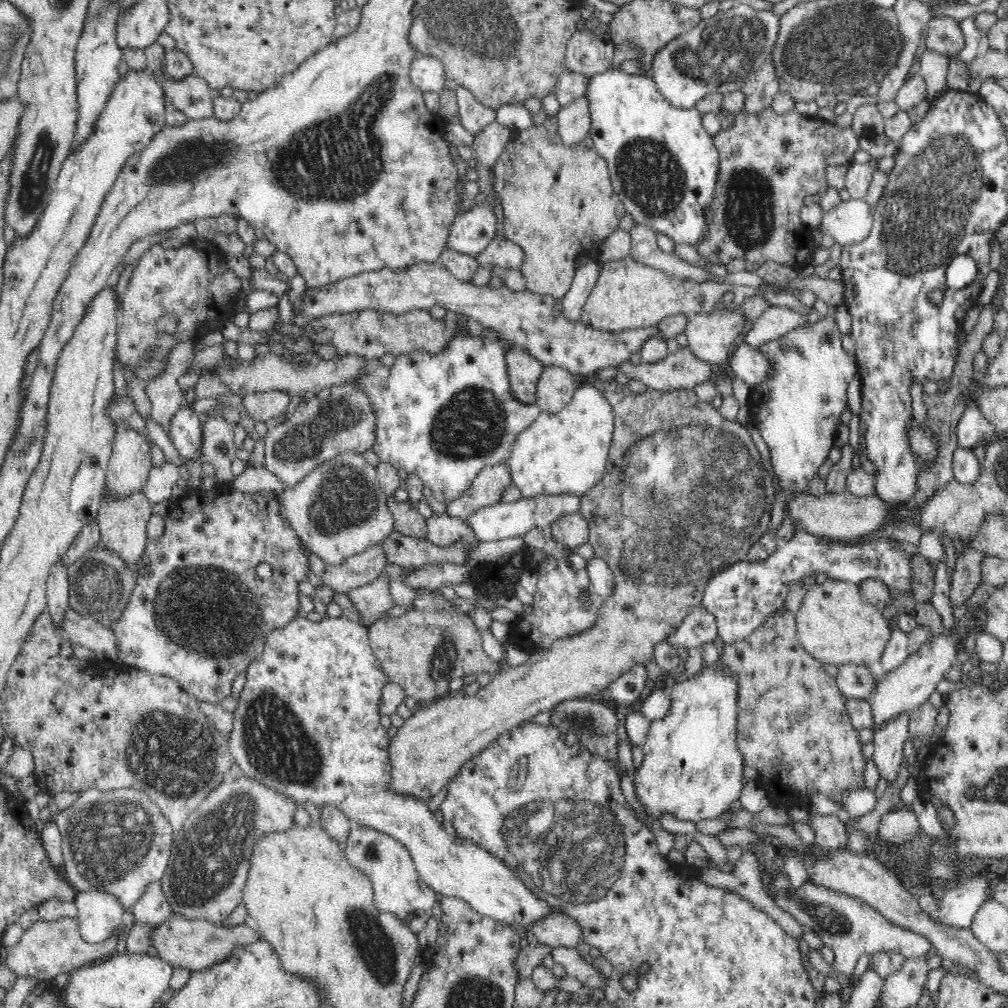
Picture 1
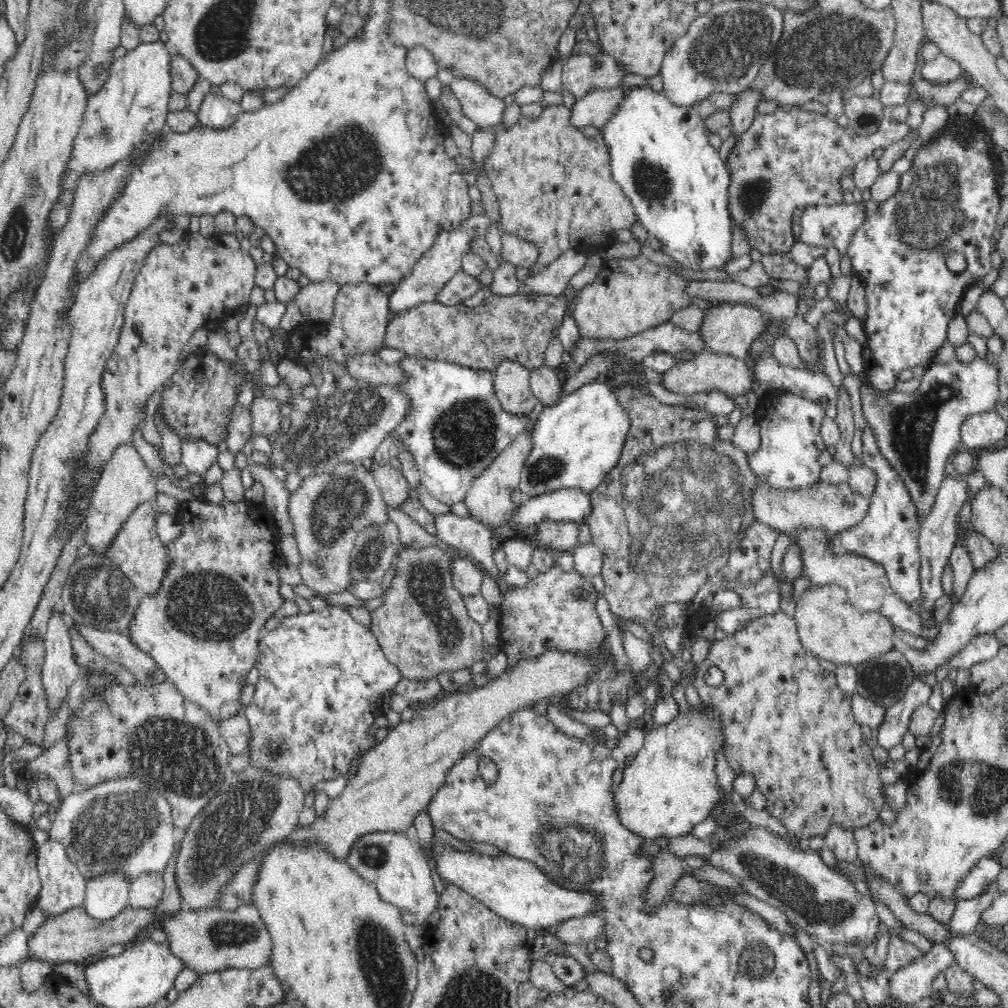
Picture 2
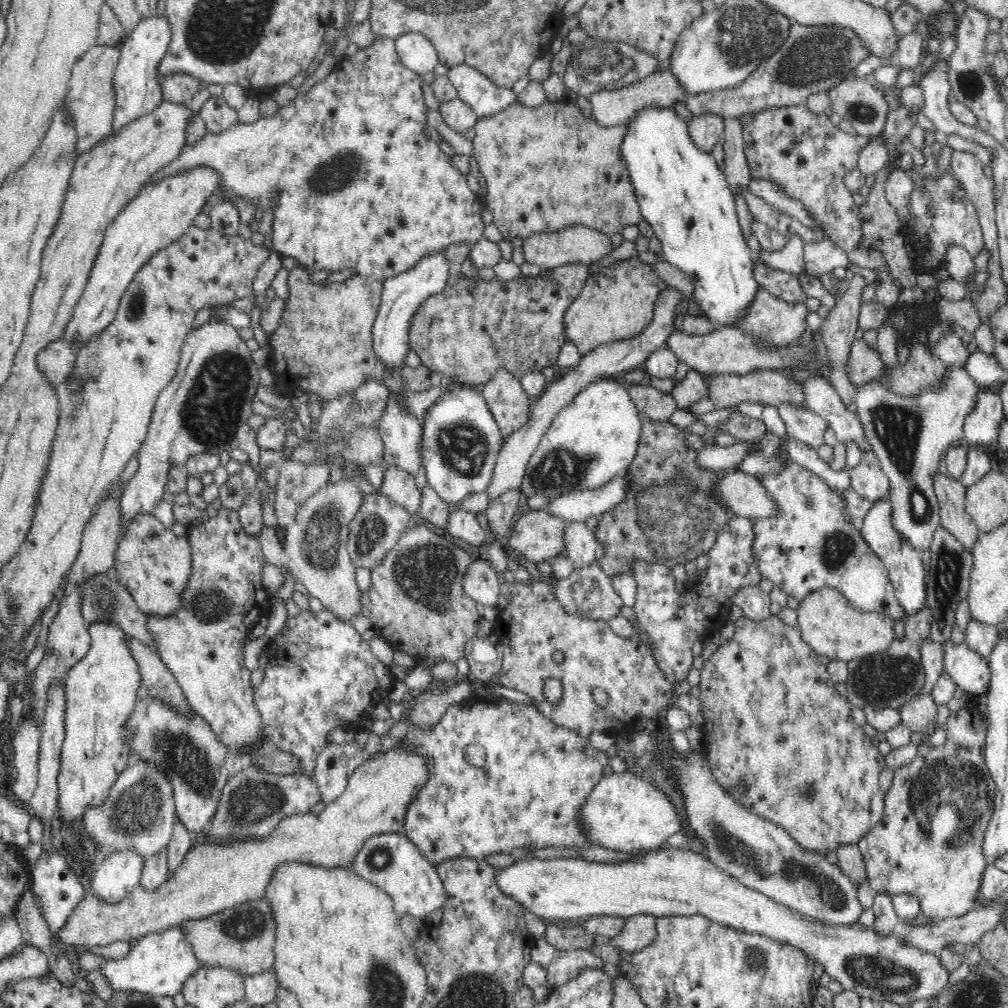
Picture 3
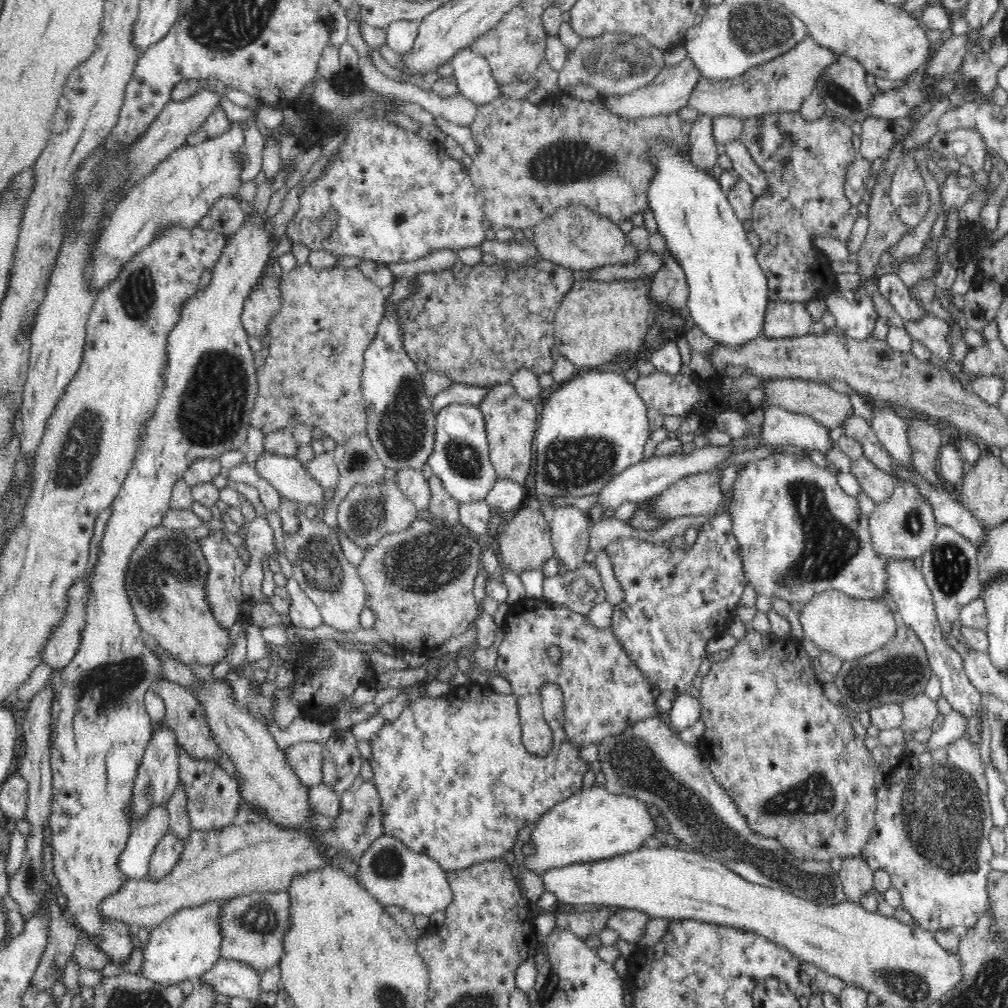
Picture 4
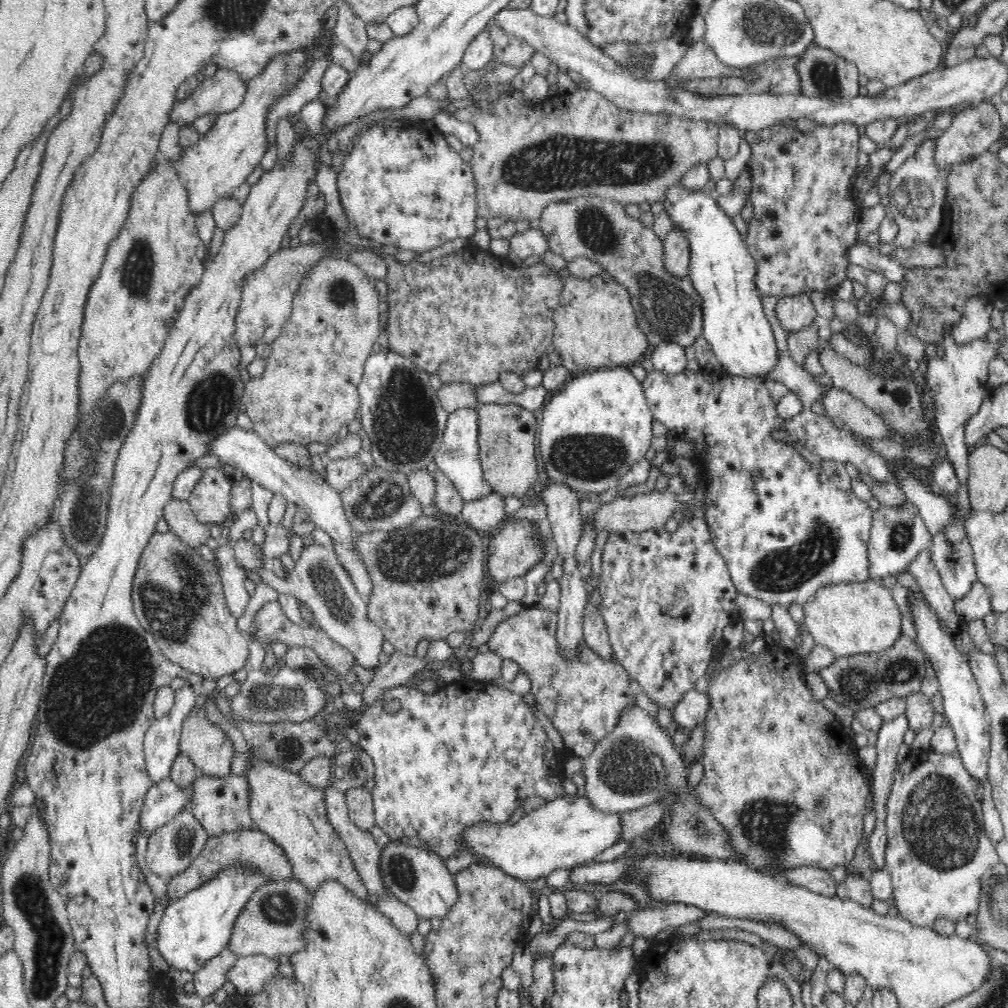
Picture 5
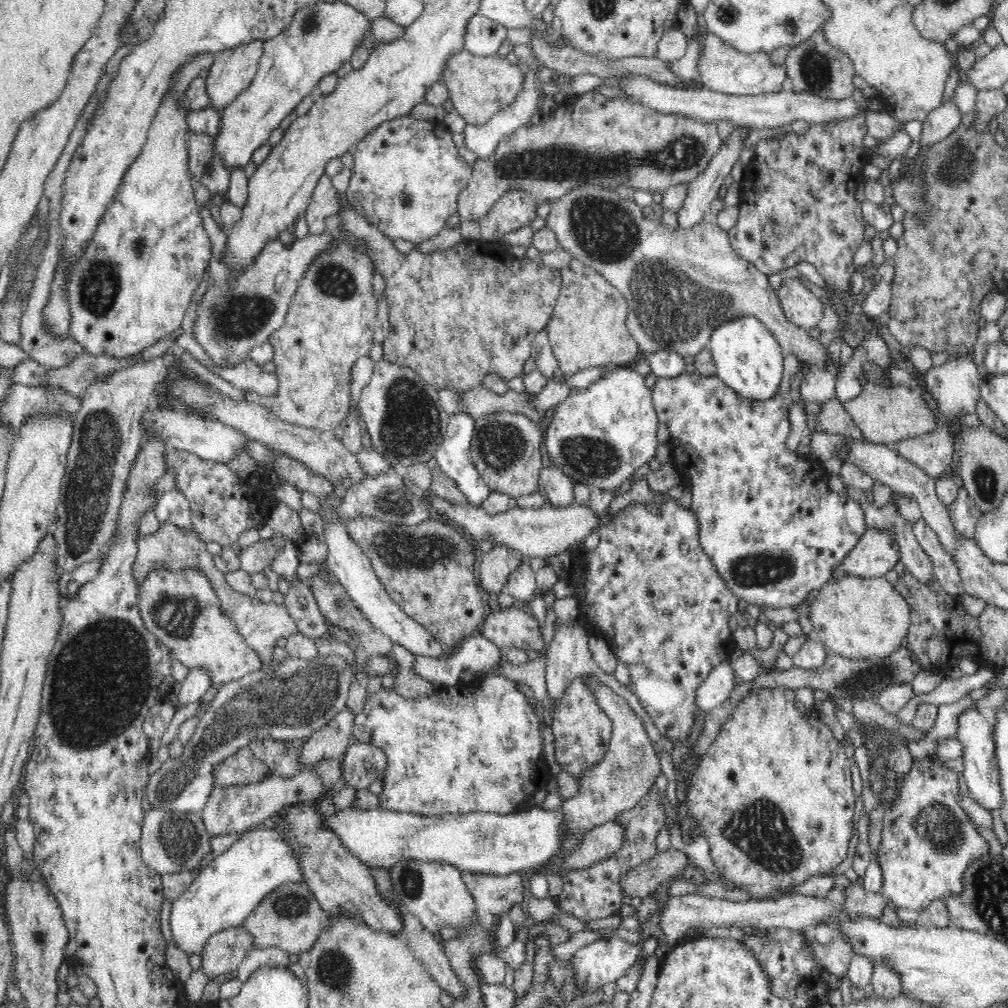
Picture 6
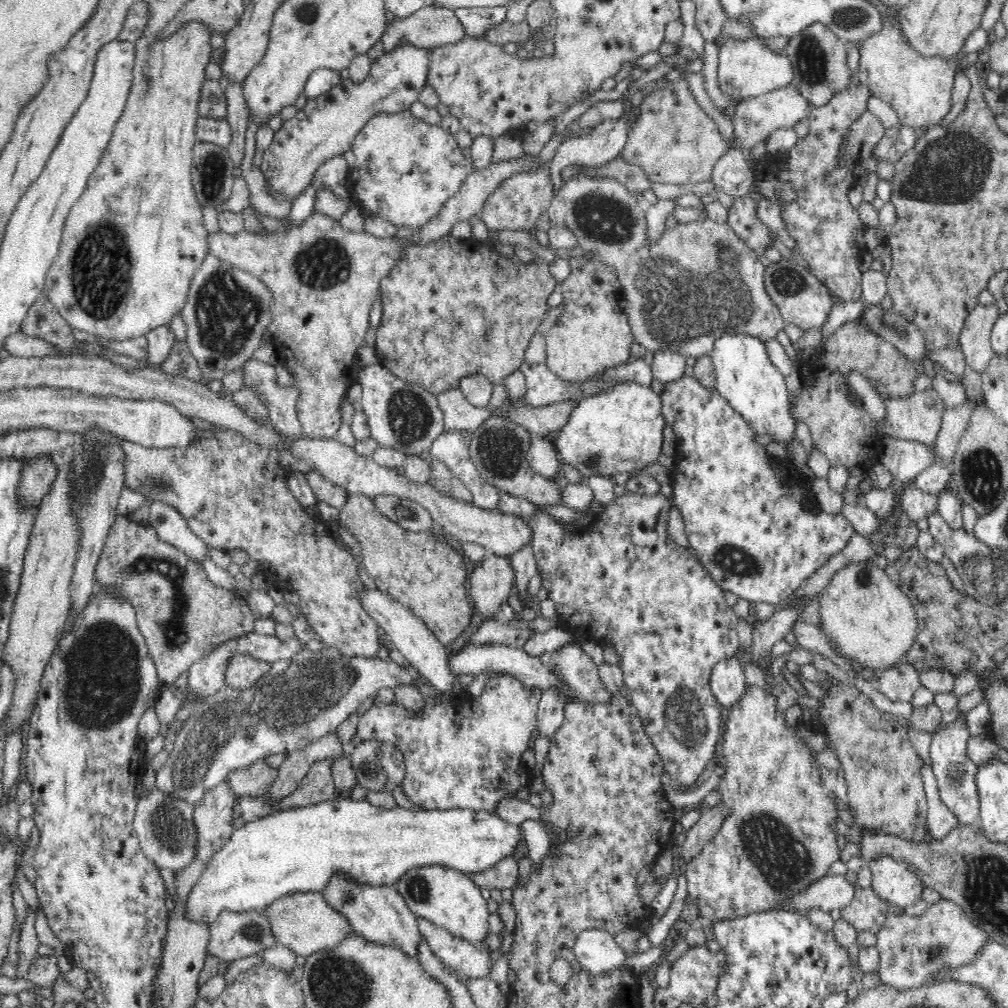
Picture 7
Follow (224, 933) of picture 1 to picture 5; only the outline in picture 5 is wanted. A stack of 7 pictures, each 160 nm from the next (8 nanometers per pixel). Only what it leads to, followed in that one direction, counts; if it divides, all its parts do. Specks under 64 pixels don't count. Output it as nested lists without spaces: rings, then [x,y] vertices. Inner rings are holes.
[[[296,878],[262,884],[258,890],[252,892],[250,900],[236,916],[228,949],[237,954],[238,958],[262,956],[268,960],[277,960],[279,956],[291,956],[302,951],[306,906],[310,904],[310,900],[310,890]]]

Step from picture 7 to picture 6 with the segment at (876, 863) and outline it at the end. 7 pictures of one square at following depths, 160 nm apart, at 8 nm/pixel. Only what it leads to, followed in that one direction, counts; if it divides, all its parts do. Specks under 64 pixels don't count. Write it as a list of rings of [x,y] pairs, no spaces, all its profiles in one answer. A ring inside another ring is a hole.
[[[934,754],[921,760],[914,760],[909,774],[904,776],[904,784],[900,794],[896,796],[896,802],[886,810],[883,820],[881,841],[876,857],[883,872],[882,894],[886,899],[892,900],[897,908],[908,908],[918,912],[925,911],[932,901],[944,902],[948,896],[959,896],[963,891],[963,874],[972,863],[972,860],[981,859],[990,848],[984,837],[977,831],[974,821],[968,817],[959,803],[958,775],[953,769],[944,765],[938,756]],[[922,764],[928,764],[926,768],[932,768],[932,772],[947,772],[944,774],[926,774],[926,790],[924,790],[924,774],[918,774]],[[930,804],[945,804],[952,808],[952,814],[956,820],[960,820],[964,826],[960,826],[962,838],[956,850],[944,850],[936,843],[930,843],[920,837],[919,829],[914,825],[920,812]]]

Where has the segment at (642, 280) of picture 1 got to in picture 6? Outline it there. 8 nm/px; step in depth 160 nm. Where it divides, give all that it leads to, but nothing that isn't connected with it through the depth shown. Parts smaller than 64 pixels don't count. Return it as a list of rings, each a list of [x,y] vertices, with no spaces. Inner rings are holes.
[[[576,258],[560,272],[562,286],[548,323],[547,338],[565,374],[571,376],[590,367],[627,366],[639,359],[642,352],[625,323],[629,305],[624,295]]]

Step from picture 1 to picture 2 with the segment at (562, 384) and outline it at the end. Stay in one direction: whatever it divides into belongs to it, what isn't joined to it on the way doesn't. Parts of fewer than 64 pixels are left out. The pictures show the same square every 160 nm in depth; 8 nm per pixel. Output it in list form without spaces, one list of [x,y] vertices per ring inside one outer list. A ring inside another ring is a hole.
[[[542,364],[531,369],[529,385],[538,402],[538,409],[554,406],[562,398],[563,385],[557,368]]]

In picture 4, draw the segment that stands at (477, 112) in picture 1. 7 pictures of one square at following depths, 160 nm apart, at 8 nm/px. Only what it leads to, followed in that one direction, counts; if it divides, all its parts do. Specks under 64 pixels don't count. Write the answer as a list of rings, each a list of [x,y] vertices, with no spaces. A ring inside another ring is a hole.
[[[463,49],[452,56],[453,80],[459,94],[471,100],[477,107],[502,97],[502,85],[492,76],[486,59]]]

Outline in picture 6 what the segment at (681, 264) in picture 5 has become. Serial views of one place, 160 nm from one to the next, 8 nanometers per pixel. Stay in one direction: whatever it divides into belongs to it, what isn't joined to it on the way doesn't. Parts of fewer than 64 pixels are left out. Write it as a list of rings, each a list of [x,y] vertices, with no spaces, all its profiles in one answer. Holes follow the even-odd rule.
[[[737,128],[729,136],[725,145],[709,160],[708,166],[689,184],[688,196],[679,209],[678,228],[694,228],[709,217],[711,203],[718,196],[718,188],[722,186],[724,178],[730,174],[732,164],[743,159],[745,151],[742,149],[746,136],[750,130]]]

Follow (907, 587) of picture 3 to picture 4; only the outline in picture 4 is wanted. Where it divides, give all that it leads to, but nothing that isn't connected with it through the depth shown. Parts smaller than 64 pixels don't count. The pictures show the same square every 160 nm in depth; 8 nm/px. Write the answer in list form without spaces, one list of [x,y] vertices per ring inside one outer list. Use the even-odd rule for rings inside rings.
[[[888,560],[885,562],[887,572],[887,590],[894,600],[893,606],[898,607],[900,624],[906,624],[910,627],[925,646],[925,652],[928,654],[929,667],[932,673],[940,679],[942,683],[942,696],[950,703],[954,711],[960,715],[968,717],[968,728],[964,736],[974,741],[980,746],[980,716],[982,712],[982,702],[979,690],[969,682],[964,667],[962,667],[962,656],[956,653],[951,647],[950,642],[944,637],[944,632],[938,619],[936,619],[935,608],[933,604],[932,593],[928,588],[924,575],[913,560]]]

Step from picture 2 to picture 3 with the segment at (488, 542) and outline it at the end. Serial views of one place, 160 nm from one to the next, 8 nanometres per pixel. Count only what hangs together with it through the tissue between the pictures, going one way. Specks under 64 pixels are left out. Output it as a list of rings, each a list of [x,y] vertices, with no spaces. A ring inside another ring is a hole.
[[[452,510],[448,514],[444,526],[449,538],[454,542],[464,541],[466,544],[477,546],[483,551],[486,535],[482,526],[476,521],[475,513],[462,510]]]

